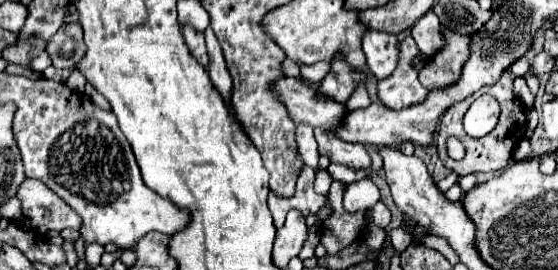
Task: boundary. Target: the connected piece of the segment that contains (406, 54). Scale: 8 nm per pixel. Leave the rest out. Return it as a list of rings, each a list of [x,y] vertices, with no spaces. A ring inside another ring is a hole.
[[[411,35],[399,43],[397,69],[377,83],[377,95],[383,105],[391,109],[403,109],[421,103],[427,97],[427,89],[419,83],[417,71],[413,69],[413,59],[419,53],[421,51]]]

